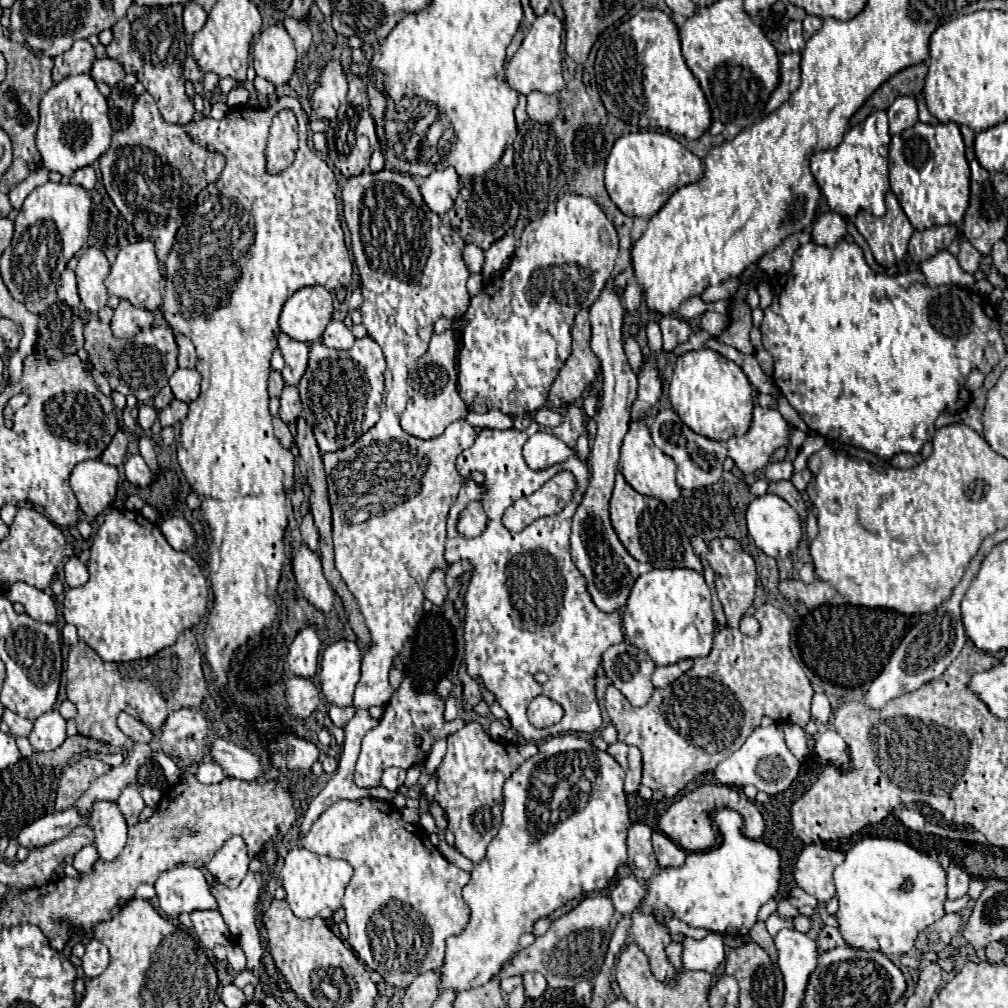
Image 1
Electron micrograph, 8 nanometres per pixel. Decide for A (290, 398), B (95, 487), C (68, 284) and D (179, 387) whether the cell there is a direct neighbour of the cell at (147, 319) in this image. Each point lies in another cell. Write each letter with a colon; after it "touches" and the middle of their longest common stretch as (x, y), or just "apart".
A: apart
B: apart
C: apart
D: apart

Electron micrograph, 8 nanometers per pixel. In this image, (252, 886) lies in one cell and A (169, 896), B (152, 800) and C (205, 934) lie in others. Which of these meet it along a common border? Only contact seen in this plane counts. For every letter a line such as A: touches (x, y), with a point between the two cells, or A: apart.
A: touches (212, 897)
B: apart
C: touches (224, 924)

